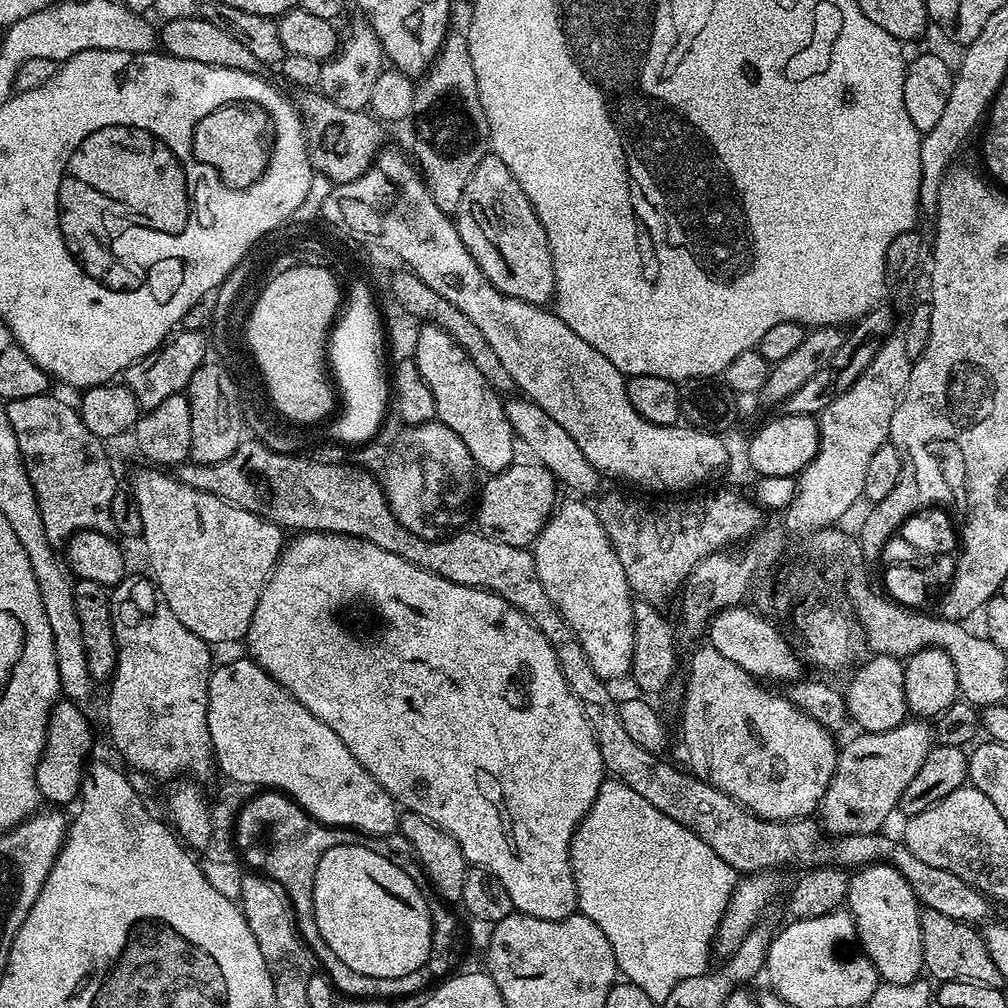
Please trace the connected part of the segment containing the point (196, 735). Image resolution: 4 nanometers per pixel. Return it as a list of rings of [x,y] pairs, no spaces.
[[[125,578],[110,592],[112,633],[116,639],[116,670],[108,688],[108,736],[116,752],[136,772],[168,780],[183,772],[200,776],[214,764],[208,729],[208,679],[212,677],[213,649],[198,634],[186,630],[162,599],[151,579]]]

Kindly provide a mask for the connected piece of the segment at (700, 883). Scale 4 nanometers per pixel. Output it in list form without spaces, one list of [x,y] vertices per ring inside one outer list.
[[[608,778],[600,785],[598,794],[592,805],[589,806],[584,819],[576,825],[576,830],[572,834],[572,843],[568,845],[568,861],[572,867],[572,882],[579,915],[590,918],[590,922],[594,922],[594,926],[598,926],[598,930],[602,930],[602,934],[606,934],[606,938],[614,950],[616,963],[622,969],[623,979],[627,983],[636,984],[642,990],[646,990],[648,997],[657,1006],[660,1006],[670,994],[670,990],[674,990],[674,986],[678,986],[678,982],[709,971],[708,952],[710,956],[716,934],[720,931],[720,925],[724,919],[724,911],[730,902],[732,891],[736,889],[738,874],[730,865],[722,862],[722,858],[718,858],[718,854],[714,854],[714,850],[710,850],[710,846],[706,846],[706,842],[702,842],[702,838],[698,838],[693,832],[686,830],[686,826],[674,822],[674,818],[670,818],[662,810],[650,806],[650,802],[646,802],[646,798],[642,798],[642,794],[634,794],[634,790],[621,780]]]

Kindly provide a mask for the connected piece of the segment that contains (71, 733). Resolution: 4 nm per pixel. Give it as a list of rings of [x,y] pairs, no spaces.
[[[64,698],[53,704],[48,715],[48,726],[44,734],[44,751],[36,763],[36,785],[41,797],[52,806],[68,806],[76,799],[81,783],[86,776],[88,747],[92,744],[92,728],[86,717],[80,713],[81,707]]]

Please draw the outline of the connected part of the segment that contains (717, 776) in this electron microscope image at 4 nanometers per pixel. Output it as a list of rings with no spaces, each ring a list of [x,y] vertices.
[[[711,646],[700,648],[692,656],[692,661],[688,664],[688,689],[684,692],[684,748],[688,751],[688,764],[693,776],[706,781],[710,786],[722,790],[726,794],[763,820],[802,820],[811,817],[819,809],[820,800],[826,794],[830,786],[830,778],[834,778],[836,769],[836,757],[838,755],[838,744],[832,741],[833,733],[824,728],[810,714],[806,714],[798,706],[794,706],[788,701],[787,695],[775,696],[772,692],[767,692],[763,683],[757,682],[746,670],[742,670],[734,662],[722,658],[718,650]]]

